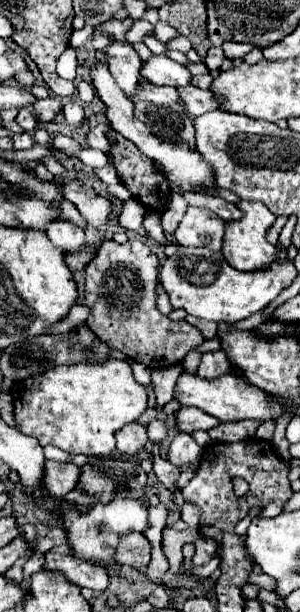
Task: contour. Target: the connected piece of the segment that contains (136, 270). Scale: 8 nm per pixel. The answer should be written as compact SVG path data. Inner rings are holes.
M132 238L126 244L118 244L114 240L104 240L102 246L98 248L96 256L86 266L84 294L78 298L80 304L86 304L86 306L92 308L92 316L88 316L88 322L86 322L90 326L90 330L100 340L104 340L110 348L124 352L128 358L132 358L132 360L148 366L150 370L182 364L184 356L190 350L196 350L204 342L204 336L200 334L200 330L194 328L190 322L186 322L186 320L174 322L174 320L170 320L168 316L164 316L158 310L158 306L156 306L158 270L160 270L158 256L142 240Z

